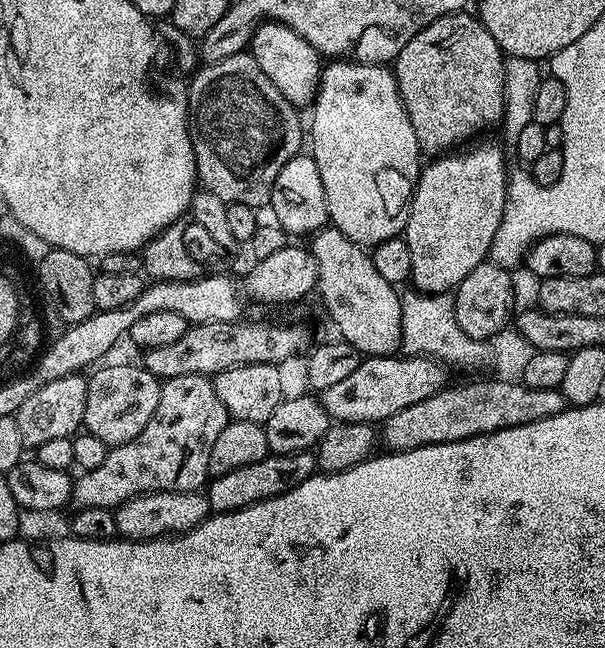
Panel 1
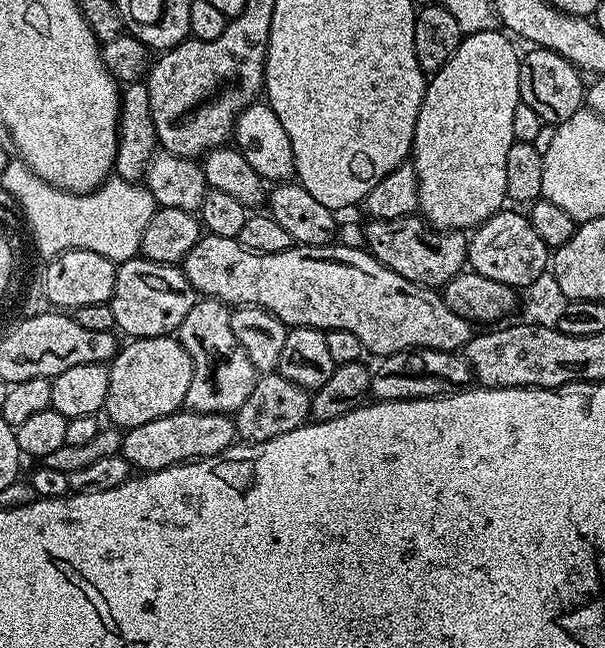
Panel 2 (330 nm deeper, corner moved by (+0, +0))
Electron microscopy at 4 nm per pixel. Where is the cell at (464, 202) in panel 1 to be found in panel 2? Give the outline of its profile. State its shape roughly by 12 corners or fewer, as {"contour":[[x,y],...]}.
{"contour":[[465,35],[427,81],[410,162],[433,228],[508,200],[522,56]]}

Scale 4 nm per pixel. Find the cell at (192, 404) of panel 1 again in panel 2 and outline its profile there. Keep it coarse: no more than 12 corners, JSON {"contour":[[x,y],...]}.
{"contour":[[229,305],[182,318],[192,377],[184,408],[235,414],[258,379]]}

